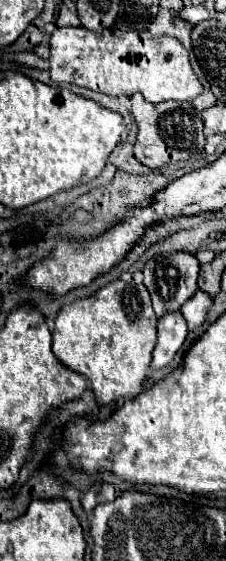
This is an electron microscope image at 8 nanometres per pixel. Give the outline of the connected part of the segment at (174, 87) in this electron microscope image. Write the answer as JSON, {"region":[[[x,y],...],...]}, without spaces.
{"region":[[[57,28],[49,40],[51,80],[85,86],[107,96],[131,96],[141,92],[151,104],[165,100],[193,100],[203,92],[191,70],[187,50],[169,36],[149,36],[149,32],[123,32],[109,28],[95,34],[87,28]]]}

